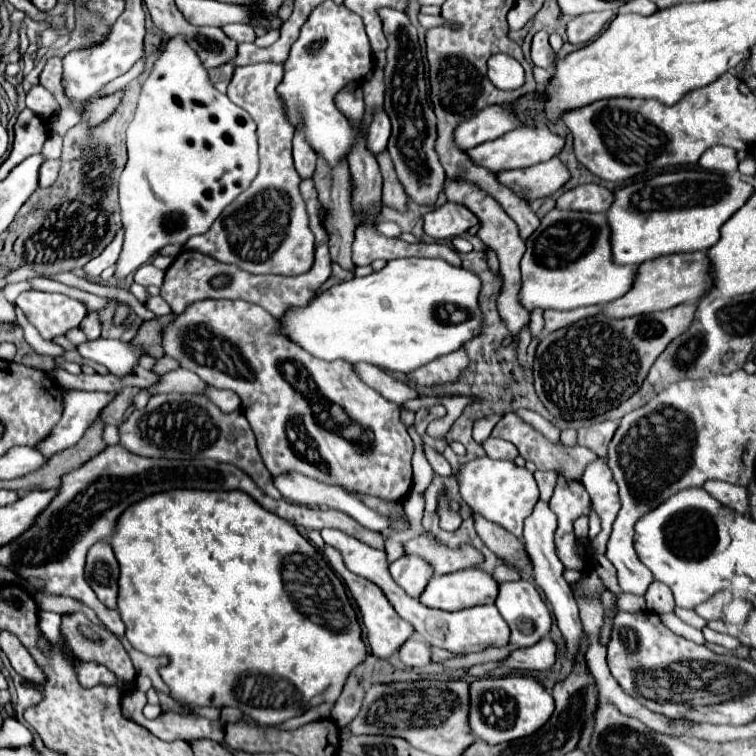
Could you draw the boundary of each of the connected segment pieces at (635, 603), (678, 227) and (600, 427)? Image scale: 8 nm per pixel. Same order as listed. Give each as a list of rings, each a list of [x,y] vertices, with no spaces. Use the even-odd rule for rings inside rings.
[[[621,593],[621,595],[617,595],[617,601],[619,601],[619,605],[615,605],[615,613],[619,611],[619,609],[625,609],[625,611],[631,611],[631,613],[635,613],[635,611],[645,611],[647,607],[645,607],[645,599],[643,597],[635,597],[635,595],[627,595],[627,593]]]
[[[673,171],[655,175],[649,181],[637,181],[615,191],[615,201],[607,211],[611,225],[611,247],[615,263],[619,265],[641,265],[651,257],[661,257],[667,253],[689,253],[707,251],[719,241],[721,225],[753,195],[753,185],[741,181],[739,173],[717,173],[717,171]]]
[[[603,421],[583,427],[579,429],[579,445],[591,449],[607,463],[607,445],[611,443],[617,427],[619,427],[619,421]]]

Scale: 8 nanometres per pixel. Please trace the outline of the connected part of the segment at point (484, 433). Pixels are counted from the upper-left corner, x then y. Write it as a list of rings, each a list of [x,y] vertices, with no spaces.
[[[487,415],[487,417],[481,417],[479,421],[475,421],[475,425],[473,425],[473,439],[477,443],[485,441],[491,435],[491,429],[495,427],[495,423],[499,419],[501,419],[501,415]]]

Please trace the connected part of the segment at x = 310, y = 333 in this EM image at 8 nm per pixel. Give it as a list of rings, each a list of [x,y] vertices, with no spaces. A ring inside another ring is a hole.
[[[395,259],[385,269],[367,277],[353,277],[345,283],[333,285],[317,295],[303,309],[289,309],[281,319],[283,333],[297,345],[323,361],[347,359],[351,363],[367,361],[385,371],[411,373],[429,361],[461,349],[483,331],[483,313],[479,309],[481,279],[463,267],[449,265],[443,259]]]

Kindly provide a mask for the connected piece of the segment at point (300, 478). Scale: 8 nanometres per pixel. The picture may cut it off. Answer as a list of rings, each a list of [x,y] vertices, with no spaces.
[[[285,473],[283,477],[275,477],[275,487],[281,491],[285,499],[291,499],[299,505],[327,505],[331,509],[339,509],[359,521],[363,527],[383,533],[391,529],[391,519],[381,515],[379,511],[367,507],[357,497],[349,495],[347,491],[331,485],[323,485],[315,479],[309,479],[301,473]]]

